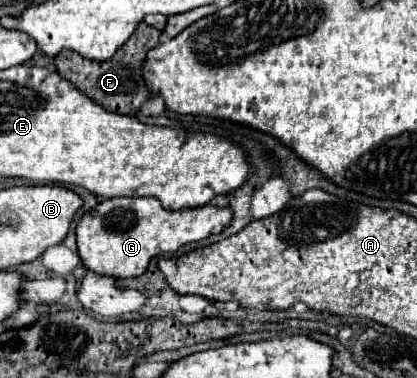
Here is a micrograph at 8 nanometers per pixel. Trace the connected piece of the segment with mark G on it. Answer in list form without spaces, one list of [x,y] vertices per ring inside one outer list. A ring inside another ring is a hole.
[[[114,197],[104,199],[94,211],[86,213],[78,227],[78,253],[82,263],[98,273],[118,279],[140,277],[148,271],[150,259],[160,253],[172,253],[186,243],[222,233],[232,223],[230,207],[202,205],[196,209],[168,211],[156,197]]]

